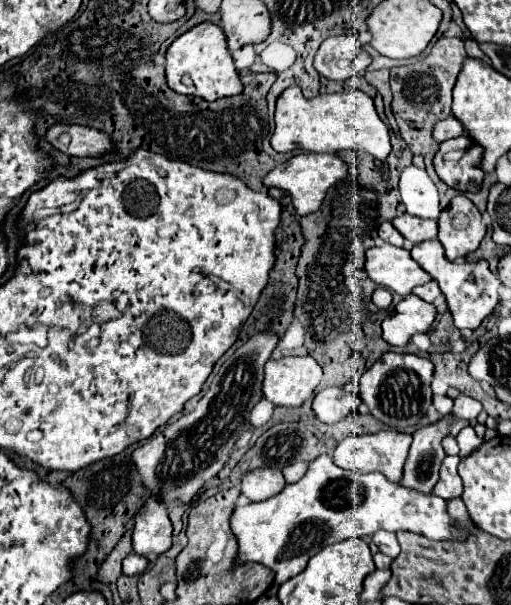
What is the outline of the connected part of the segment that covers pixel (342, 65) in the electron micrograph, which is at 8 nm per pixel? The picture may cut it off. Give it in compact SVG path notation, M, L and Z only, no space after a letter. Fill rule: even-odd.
M349 34L327 38L315 56L315 70L327 80L347 80L363 72L369 64L371 56Z

